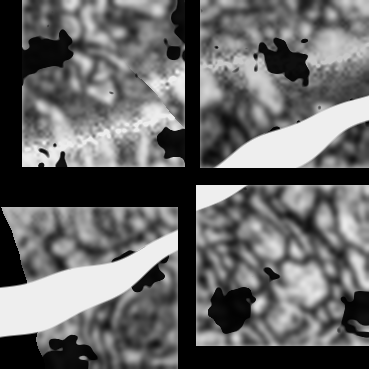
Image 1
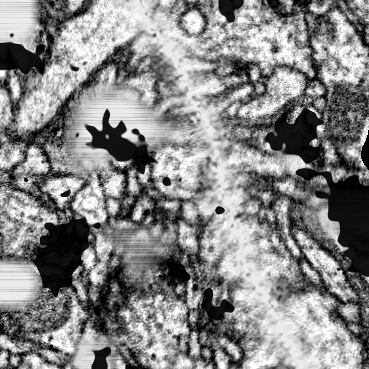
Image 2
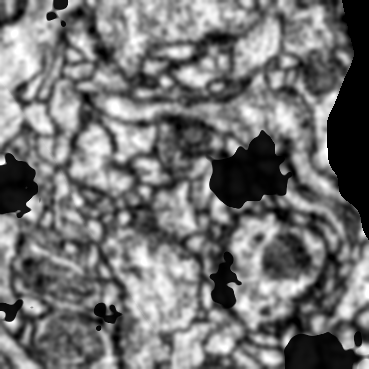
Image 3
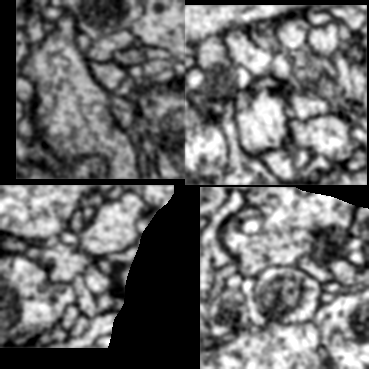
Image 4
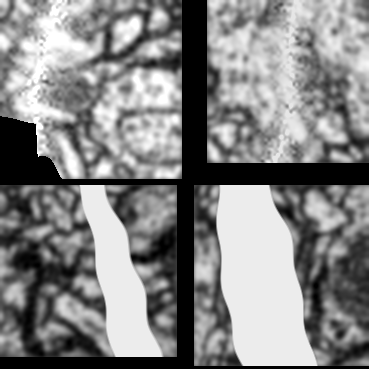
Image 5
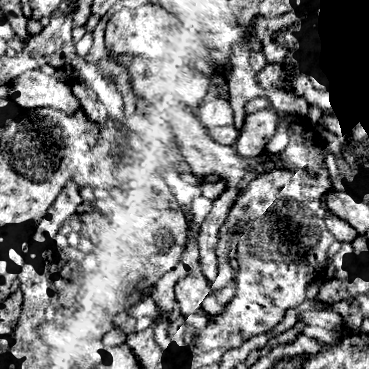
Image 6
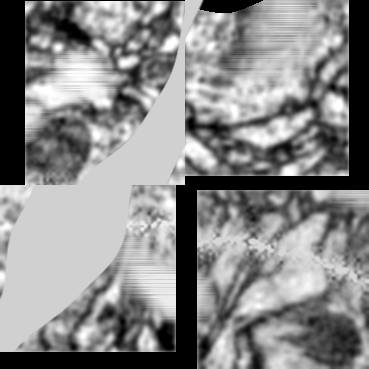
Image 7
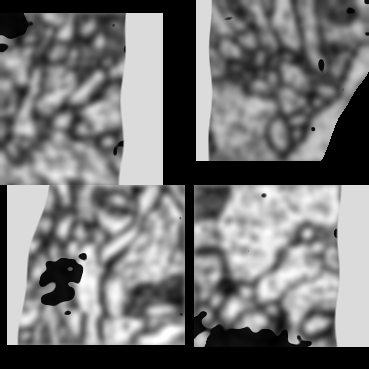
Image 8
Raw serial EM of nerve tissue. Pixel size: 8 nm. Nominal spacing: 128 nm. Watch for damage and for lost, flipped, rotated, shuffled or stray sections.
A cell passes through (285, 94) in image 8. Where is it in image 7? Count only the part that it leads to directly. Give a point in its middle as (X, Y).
(337, 111)

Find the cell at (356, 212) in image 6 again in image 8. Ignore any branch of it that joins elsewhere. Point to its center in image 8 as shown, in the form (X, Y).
(117, 333)

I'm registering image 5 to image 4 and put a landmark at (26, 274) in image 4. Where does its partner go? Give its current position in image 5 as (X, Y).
(346, 239)

